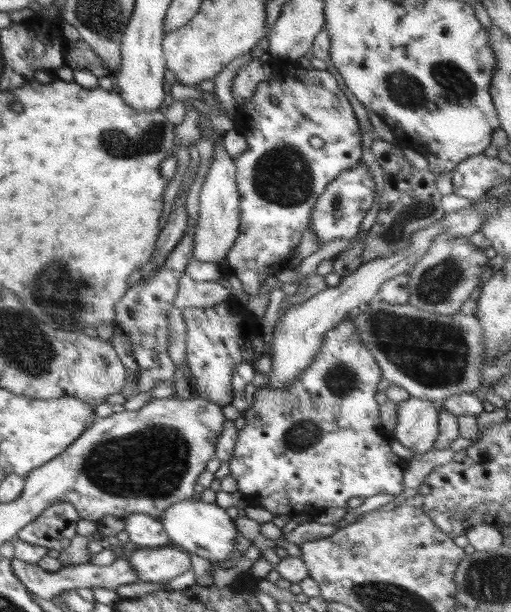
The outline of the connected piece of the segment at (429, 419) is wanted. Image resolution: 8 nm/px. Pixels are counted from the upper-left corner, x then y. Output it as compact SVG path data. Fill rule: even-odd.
M411 396L407 401L398 403L397 424L390 433L392 439L412 450L417 456L430 450L439 433L439 408L426 399Z

